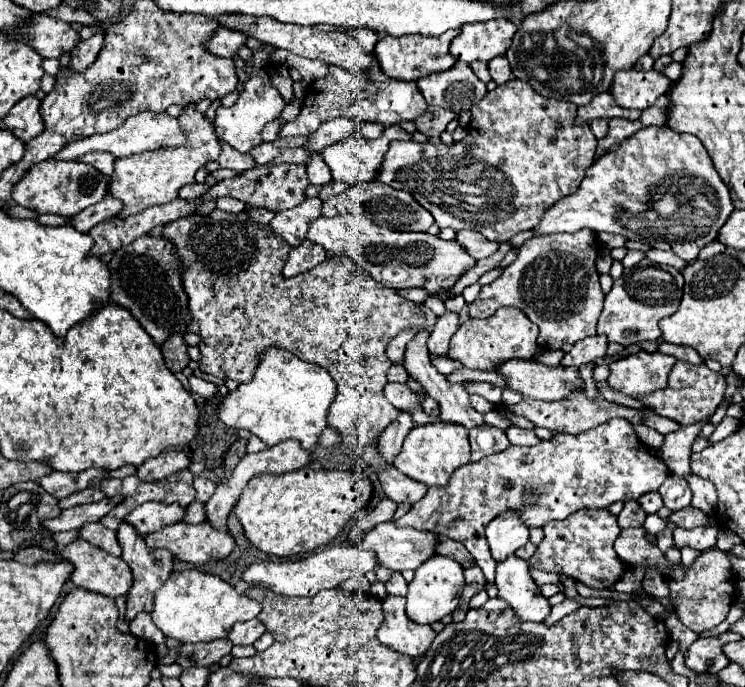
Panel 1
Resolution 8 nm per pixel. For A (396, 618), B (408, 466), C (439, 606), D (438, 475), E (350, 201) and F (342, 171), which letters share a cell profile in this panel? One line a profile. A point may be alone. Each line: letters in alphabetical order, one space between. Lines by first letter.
A
B D
C
E
F

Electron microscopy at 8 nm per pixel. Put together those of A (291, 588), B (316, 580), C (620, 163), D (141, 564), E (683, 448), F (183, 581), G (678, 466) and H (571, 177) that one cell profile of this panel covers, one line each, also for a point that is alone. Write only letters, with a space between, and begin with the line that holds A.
A B
C
D
E G
F
H

